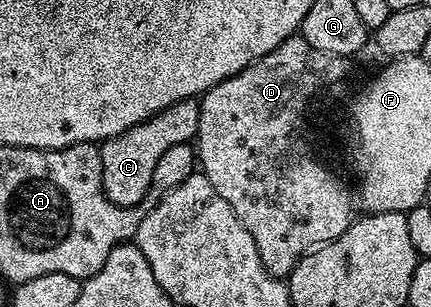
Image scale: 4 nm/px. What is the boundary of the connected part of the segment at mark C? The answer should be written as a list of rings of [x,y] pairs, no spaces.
[[[188,98],[171,104],[166,110],[159,112],[156,118],[143,122],[139,126],[132,126],[118,138],[109,138],[100,143],[101,183],[107,198],[119,207],[131,207],[141,202],[154,176],[159,156],[177,142],[196,139],[198,120],[199,105],[194,99]]]

